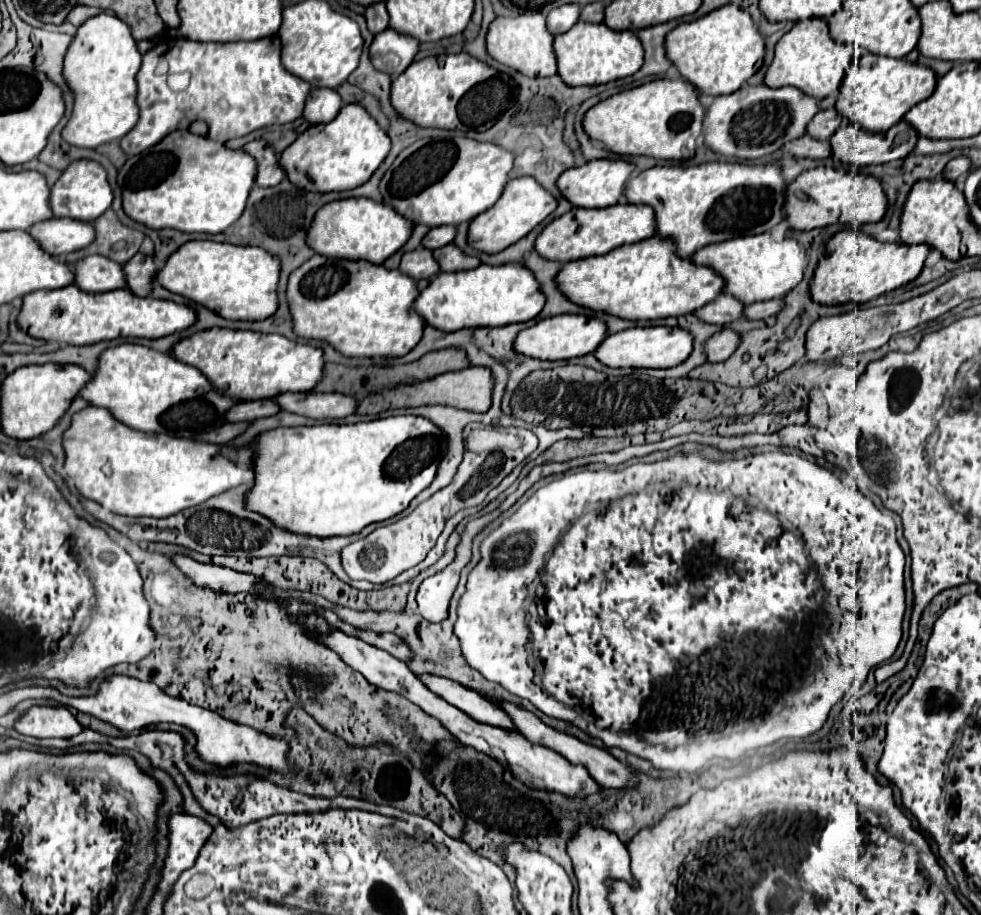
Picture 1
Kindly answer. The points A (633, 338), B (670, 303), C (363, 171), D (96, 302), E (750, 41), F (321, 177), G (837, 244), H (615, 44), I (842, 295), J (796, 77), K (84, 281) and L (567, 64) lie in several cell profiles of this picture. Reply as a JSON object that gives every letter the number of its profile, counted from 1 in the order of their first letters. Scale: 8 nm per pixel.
{"A":1,"B":2,"C":3,"D":4,"E":5,"F":3,"G":6,"H":7,"I":6,"J":8,"K":9,"L":7}

